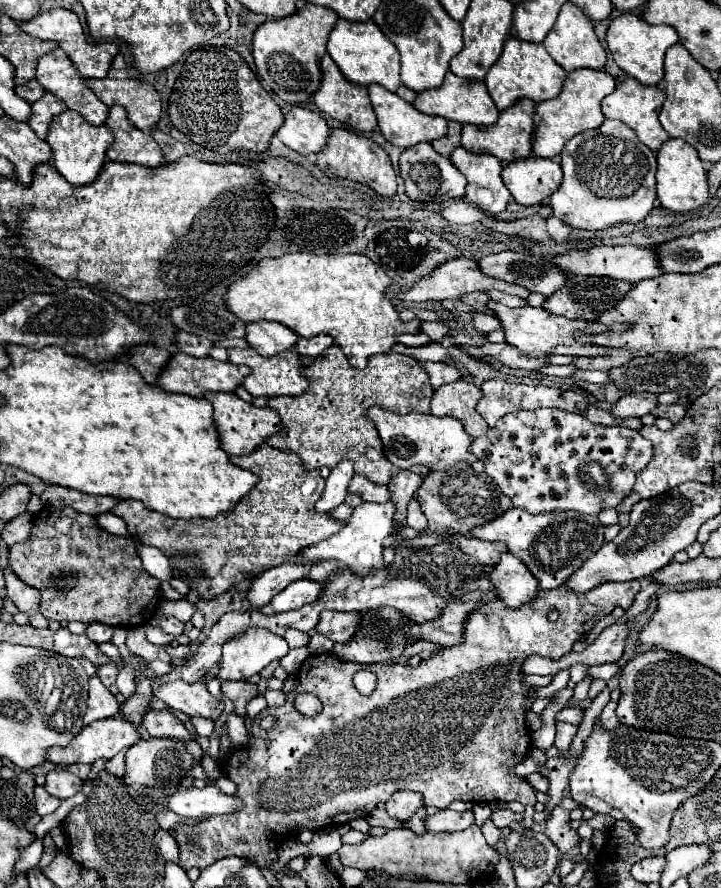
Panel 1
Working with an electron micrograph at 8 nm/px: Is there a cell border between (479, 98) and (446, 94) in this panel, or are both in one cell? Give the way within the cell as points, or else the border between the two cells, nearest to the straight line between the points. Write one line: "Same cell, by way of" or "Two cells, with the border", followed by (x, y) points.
Same cell, by way of (463, 92)

